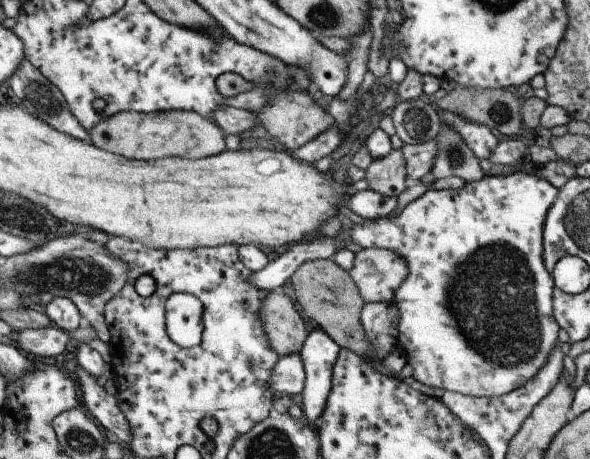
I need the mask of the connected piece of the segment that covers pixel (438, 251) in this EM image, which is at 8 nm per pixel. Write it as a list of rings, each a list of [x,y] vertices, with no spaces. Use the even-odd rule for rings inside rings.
[[[514,171],[507,174],[486,175],[477,181],[465,182],[461,188],[446,189],[446,190],[426,190],[421,196],[410,201],[404,209],[391,219],[386,217],[370,220],[364,225],[353,224],[353,228],[348,233],[338,232],[335,238],[327,236],[319,236],[317,239],[303,239],[285,252],[279,254],[275,259],[269,260],[268,264],[261,268],[258,272],[250,277],[248,282],[251,282],[256,290],[279,290],[286,279],[289,279],[293,272],[299,267],[299,264],[307,260],[315,260],[316,258],[331,257],[334,248],[337,248],[337,241],[352,241],[361,243],[365,248],[385,248],[397,252],[405,259],[408,274],[392,295],[391,303],[397,306],[398,309],[398,343],[397,349],[403,354],[406,363],[409,363],[413,368],[412,377],[431,387],[439,387],[450,392],[457,392],[468,396],[478,398],[492,398],[493,396],[502,396],[508,394],[514,389],[524,386],[529,380],[533,379],[534,375],[547,364],[550,353],[554,350],[557,341],[557,330],[560,328],[553,317],[551,292],[554,289],[550,273],[545,269],[542,260],[542,225],[545,214],[549,206],[556,198],[558,189],[551,185],[547,180],[538,177],[533,173],[523,171]]]

